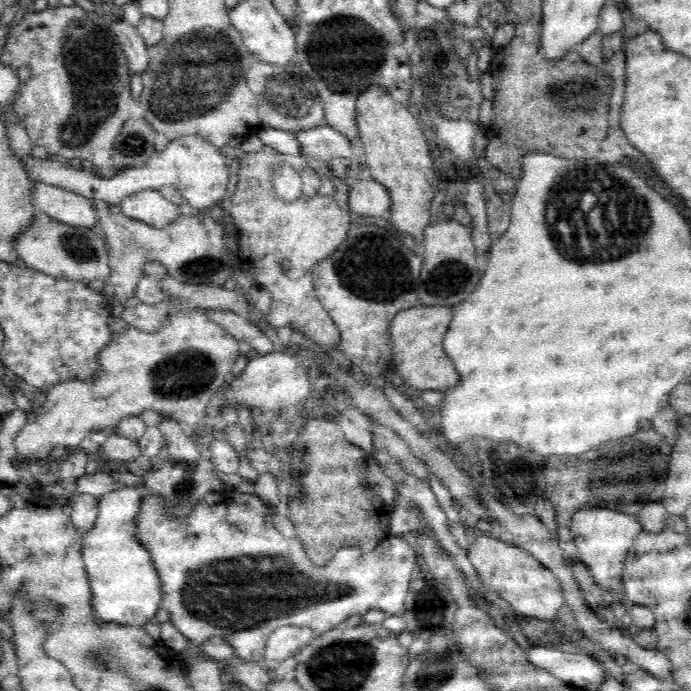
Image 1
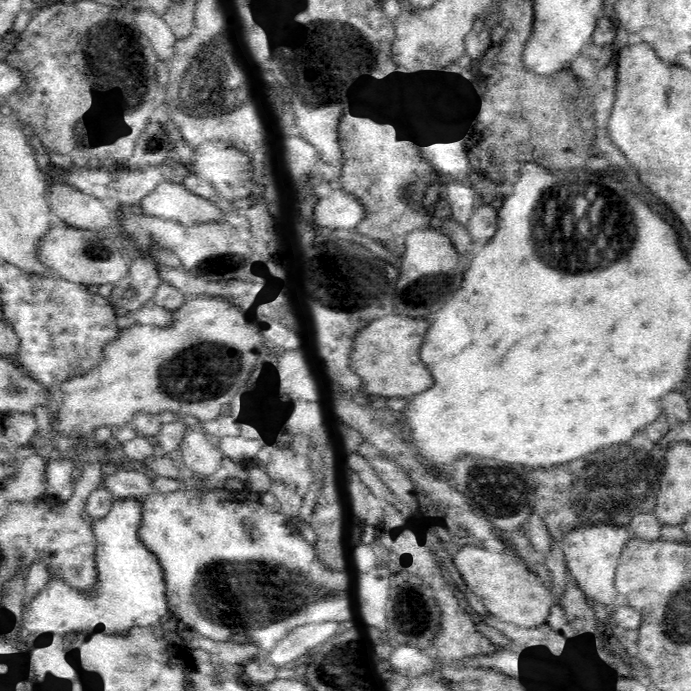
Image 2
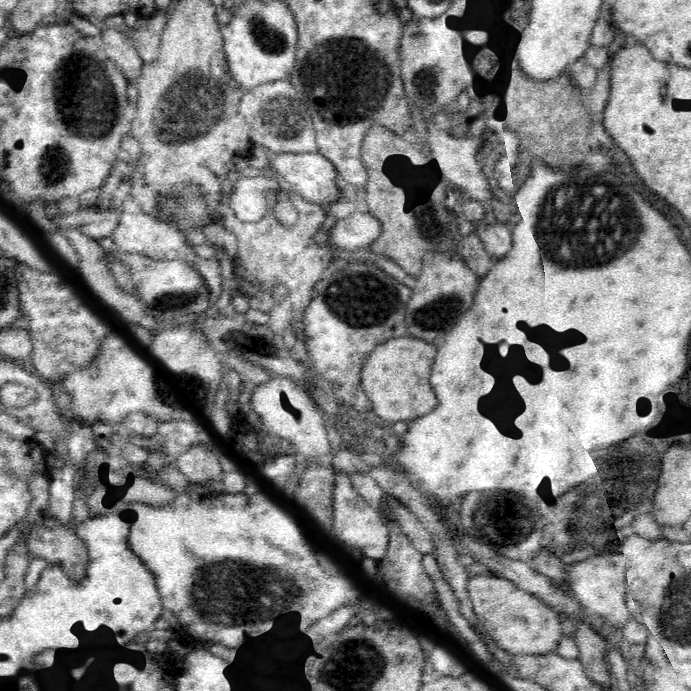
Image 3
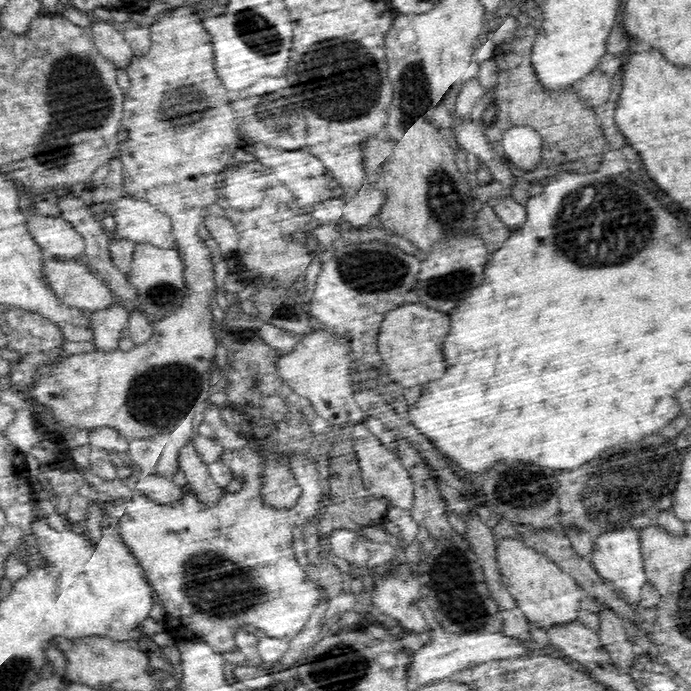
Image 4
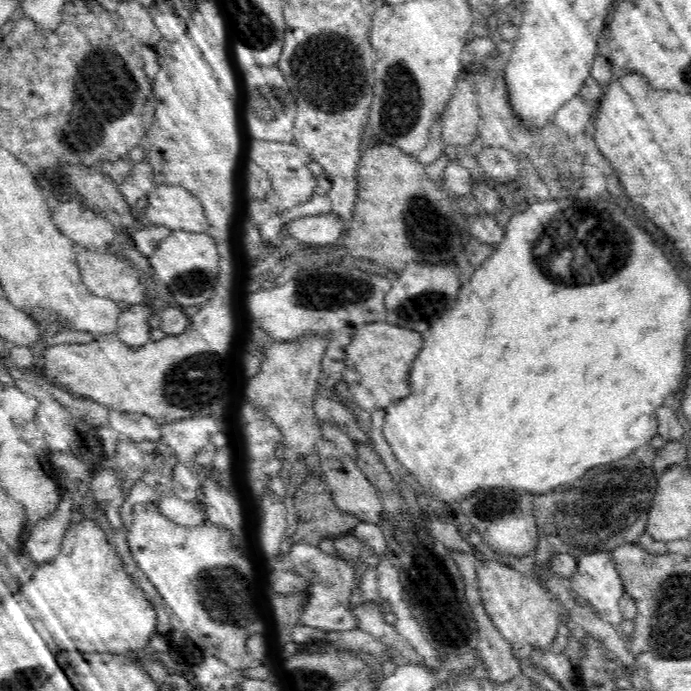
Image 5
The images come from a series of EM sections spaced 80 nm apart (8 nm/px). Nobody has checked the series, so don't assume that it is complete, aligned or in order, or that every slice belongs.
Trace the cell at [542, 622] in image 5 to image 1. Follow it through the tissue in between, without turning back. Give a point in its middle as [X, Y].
[515, 574]

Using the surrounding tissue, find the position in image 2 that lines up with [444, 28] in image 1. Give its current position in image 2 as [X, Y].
[432, 31]

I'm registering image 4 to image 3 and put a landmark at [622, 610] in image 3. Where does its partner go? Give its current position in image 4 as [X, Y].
[637, 576]

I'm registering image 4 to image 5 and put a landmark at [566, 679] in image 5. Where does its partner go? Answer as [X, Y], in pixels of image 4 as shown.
[590, 664]

